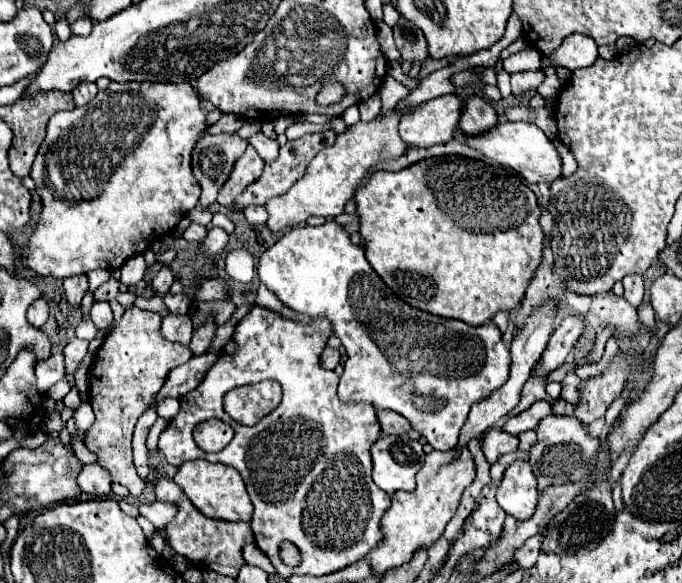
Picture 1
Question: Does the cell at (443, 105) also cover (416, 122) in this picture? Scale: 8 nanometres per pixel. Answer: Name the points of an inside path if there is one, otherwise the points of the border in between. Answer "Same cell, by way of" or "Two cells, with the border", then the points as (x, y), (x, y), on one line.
Same cell, by way of (425, 109)

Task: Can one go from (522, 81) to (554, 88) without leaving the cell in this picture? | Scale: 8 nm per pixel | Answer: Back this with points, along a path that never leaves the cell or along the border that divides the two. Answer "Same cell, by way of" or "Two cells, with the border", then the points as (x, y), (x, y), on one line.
Two cells, with the border (536, 90), (538, 89), (538, 86), (542, 84), (545, 78), (544, 73), (541, 71), (541, 69)

